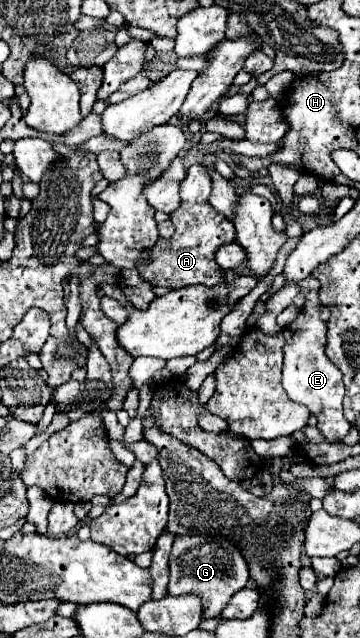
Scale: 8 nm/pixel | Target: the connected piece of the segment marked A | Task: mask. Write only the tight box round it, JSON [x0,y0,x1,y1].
[137,165,235,289]

